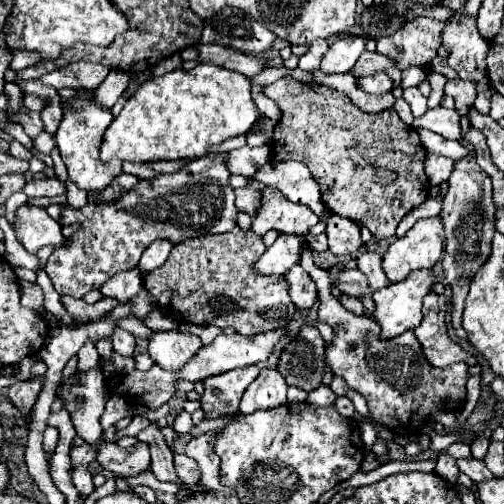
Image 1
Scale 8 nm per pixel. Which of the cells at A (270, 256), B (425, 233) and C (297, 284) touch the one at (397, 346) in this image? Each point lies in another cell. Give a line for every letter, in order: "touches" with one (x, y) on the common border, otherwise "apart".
A: touches (299, 251)
B: apart
C: touches (310, 277)

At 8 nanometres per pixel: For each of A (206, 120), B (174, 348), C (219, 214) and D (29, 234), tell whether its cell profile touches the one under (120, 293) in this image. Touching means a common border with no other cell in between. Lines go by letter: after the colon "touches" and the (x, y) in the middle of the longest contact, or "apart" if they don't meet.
A: apart
B: apart
C: touches (116, 273)
D: apart

